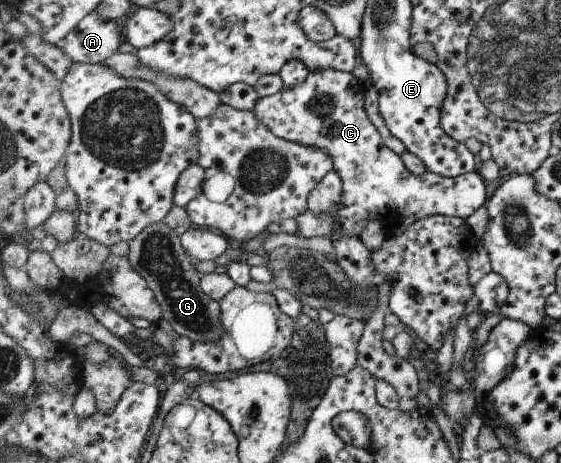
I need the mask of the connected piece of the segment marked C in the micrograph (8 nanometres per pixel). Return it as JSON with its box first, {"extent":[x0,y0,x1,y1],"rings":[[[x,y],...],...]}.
{"extent":[254,70,487,239],"rings":[[[319,70],[311,72],[305,83],[289,88],[283,87],[276,94],[259,98],[254,107],[256,116],[268,128],[280,138],[291,140],[306,146],[315,146],[328,151],[335,161],[335,171],[340,173],[344,181],[343,204],[340,208],[328,214],[327,212],[312,212],[308,209],[295,219],[299,222],[299,230],[296,236],[299,238],[313,239],[316,237],[331,238],[334,230],[343,229],[345,236],[361,237],[368,222],[371,220],[380,221],[389,230],[394,230],[404,219],[413,217],[414,221],[429,216],[457,216],[463,219],[471,217],[477,209],[481,209],[487,202],[487,185],[483,181],[484,177],[478,169],[463,175],[448,178],[425,172],[424,174],[414,174],[405,165],[403,158],[392,149],[384,145],[380,129],[370,120],[365,105],[366,92],[365,82],[354,73],[337,70]]]}

